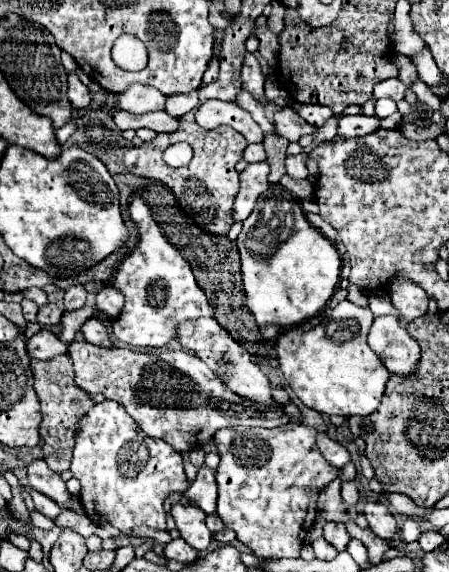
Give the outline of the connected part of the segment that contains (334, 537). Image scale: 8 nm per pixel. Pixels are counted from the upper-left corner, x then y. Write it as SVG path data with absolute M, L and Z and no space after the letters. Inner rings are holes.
M326 523L324 525L324 539L328 543L332 543L332 547L336 551L346 551L346 545L350 543L350 535L344 527L344 523Z

